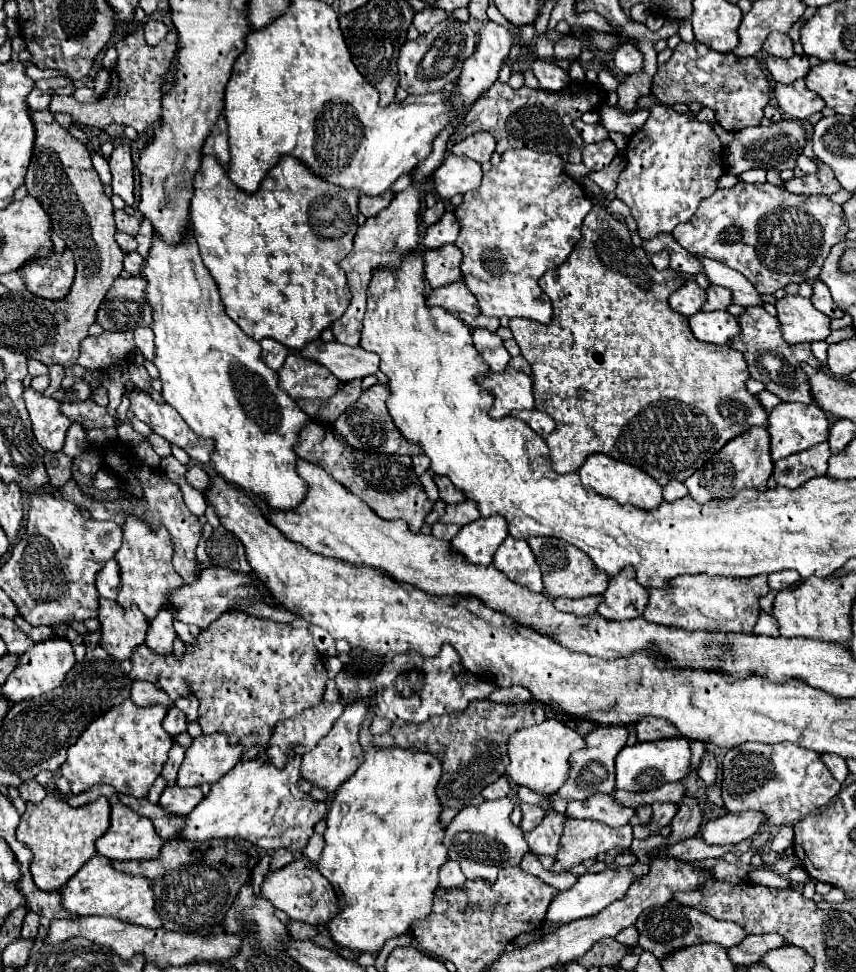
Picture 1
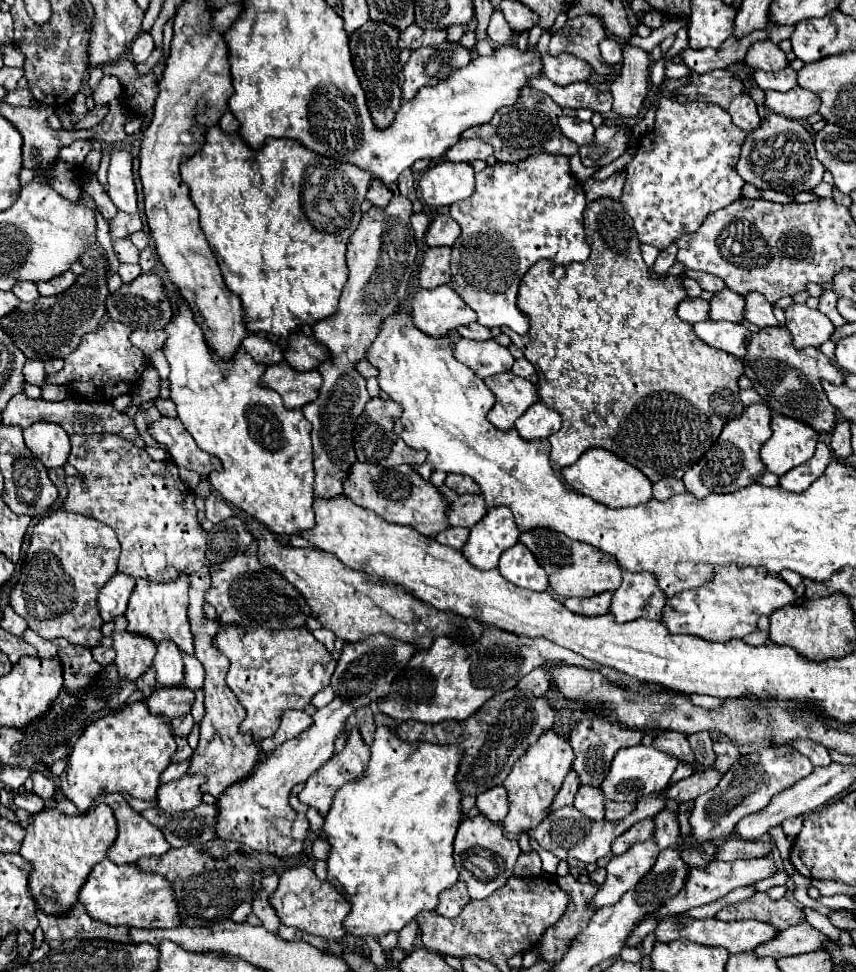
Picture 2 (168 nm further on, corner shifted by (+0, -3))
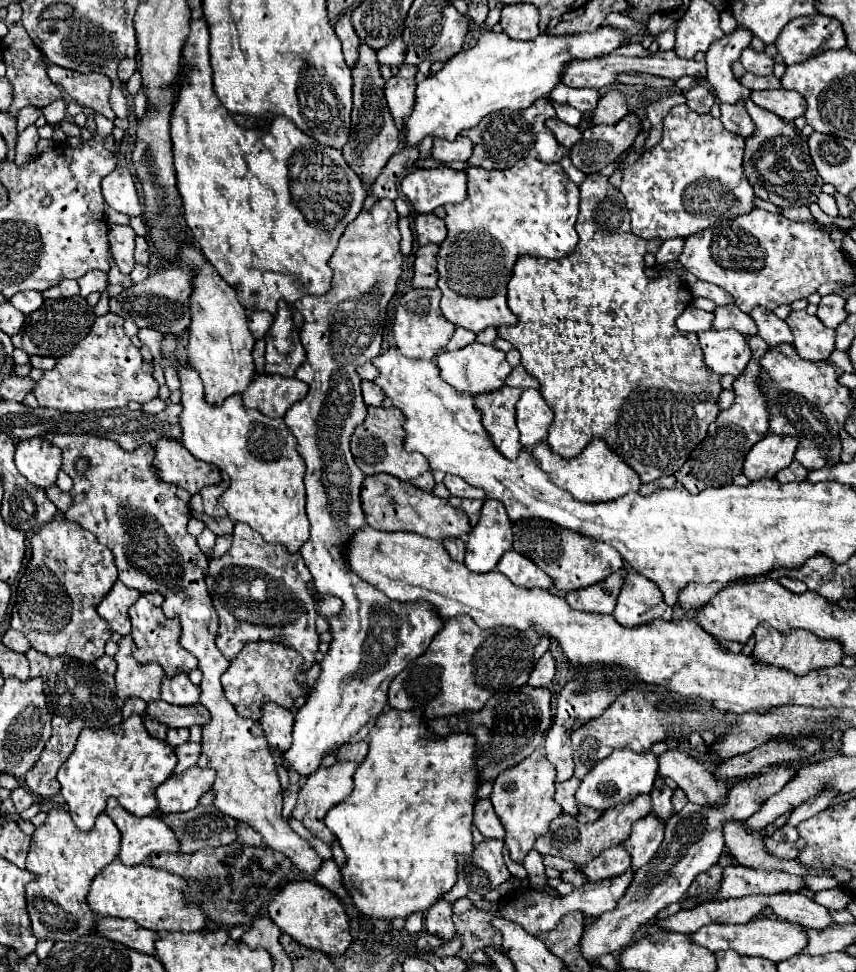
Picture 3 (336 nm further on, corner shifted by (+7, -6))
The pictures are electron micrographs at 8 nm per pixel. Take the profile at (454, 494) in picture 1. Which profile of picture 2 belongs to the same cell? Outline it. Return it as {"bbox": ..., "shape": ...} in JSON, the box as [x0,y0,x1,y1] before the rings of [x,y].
{"bbox":[445,475,479,495],"shape":[[[447,475],[445,485],[449,489],[453,489],[457,495],[465,495],[465,493],[479,493],[479,487],[473,479],[465,477],[465,475]]]}

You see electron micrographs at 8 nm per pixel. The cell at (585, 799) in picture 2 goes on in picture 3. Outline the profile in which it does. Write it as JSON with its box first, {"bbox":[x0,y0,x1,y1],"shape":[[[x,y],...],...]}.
{"bbox":[554,778,580,816],"shape":[[[570,778],[570,780],[564,780],[564,782],[556,782],[556,794],[554,794],[554,800],[560,804],[562,808],[562,814],[572,814],[576,816],[576,790],[578,790],[578,784],[580,780],[578,778]]]}

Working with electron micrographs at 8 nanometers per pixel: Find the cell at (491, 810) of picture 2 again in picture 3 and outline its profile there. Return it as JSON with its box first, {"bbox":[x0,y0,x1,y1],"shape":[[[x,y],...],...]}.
{"bbox":[474,800,504,838],"shape":[[[480,800],[476,804],[476,810],[474,810],[474,826],[480,830],[480,834],[484,838],[504,838],[504,828],[502,828],[502,822],[498,820],[496,812],[494,812],[494,806],[490,804],[490,800]]]}

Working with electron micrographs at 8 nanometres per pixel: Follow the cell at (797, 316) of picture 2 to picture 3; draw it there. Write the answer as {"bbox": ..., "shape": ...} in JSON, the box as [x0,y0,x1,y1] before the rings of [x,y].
{"bbox":[786,312,836,362],"shape":[[[790,312],[786,324],[794,334],[794,348],[802,358],[812,362],[828,360],[836,350],[836,330],[826,328],[818,316],[810,316],[808,312]]]}

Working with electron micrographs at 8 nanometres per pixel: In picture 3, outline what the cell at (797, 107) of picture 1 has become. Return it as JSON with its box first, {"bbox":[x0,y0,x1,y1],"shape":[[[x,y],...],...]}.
{"bbox":[750,90,806,122],"shape":[[[762,90],[762,92],[752,92],[750,100],[758,104],[764,110],[774,112],[786,122],[792,122],[794,118],[802,116],[806,112],[806,100],[792,90]]]}

